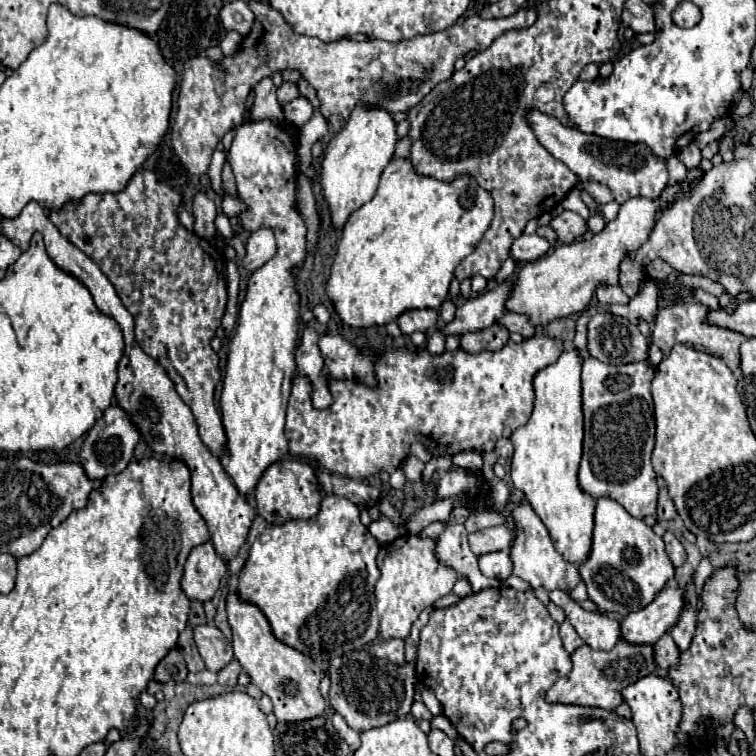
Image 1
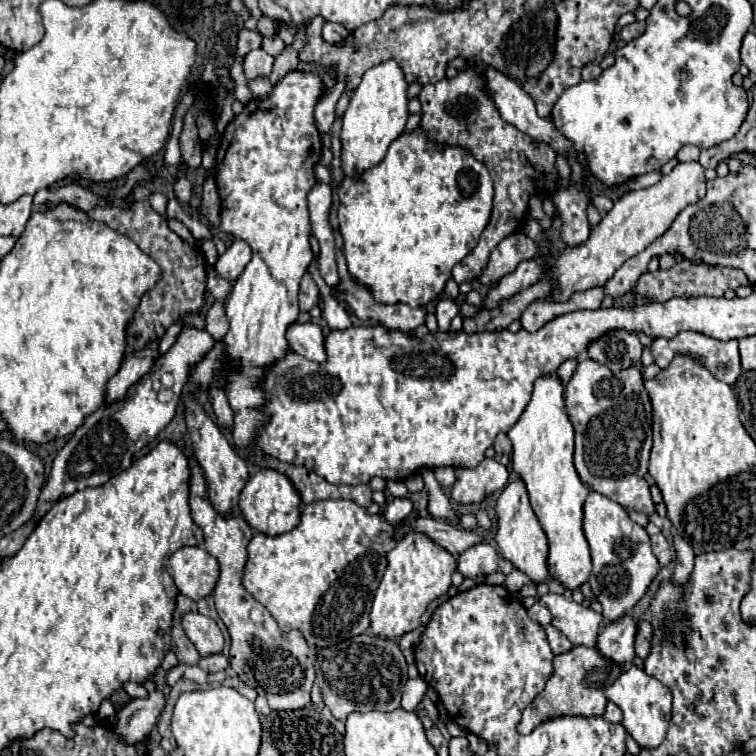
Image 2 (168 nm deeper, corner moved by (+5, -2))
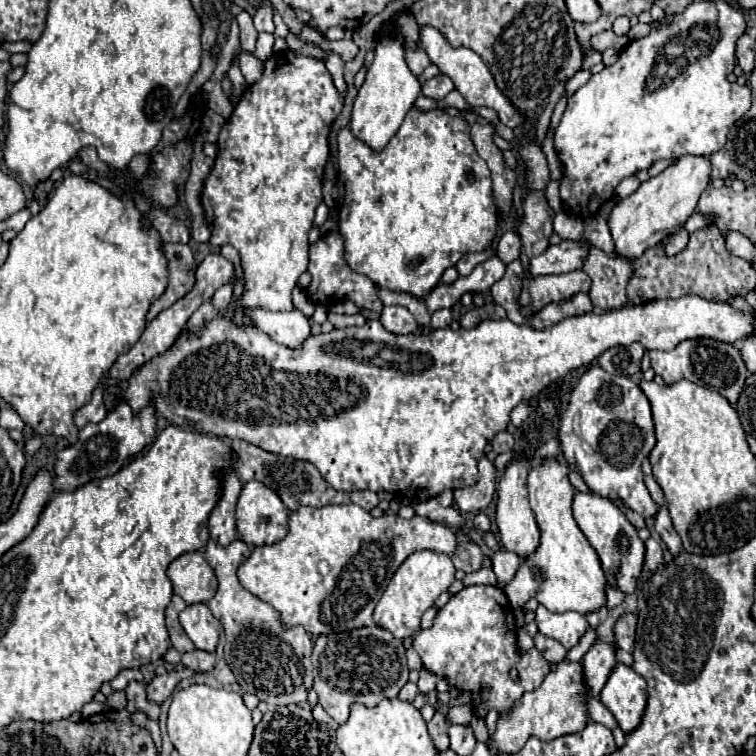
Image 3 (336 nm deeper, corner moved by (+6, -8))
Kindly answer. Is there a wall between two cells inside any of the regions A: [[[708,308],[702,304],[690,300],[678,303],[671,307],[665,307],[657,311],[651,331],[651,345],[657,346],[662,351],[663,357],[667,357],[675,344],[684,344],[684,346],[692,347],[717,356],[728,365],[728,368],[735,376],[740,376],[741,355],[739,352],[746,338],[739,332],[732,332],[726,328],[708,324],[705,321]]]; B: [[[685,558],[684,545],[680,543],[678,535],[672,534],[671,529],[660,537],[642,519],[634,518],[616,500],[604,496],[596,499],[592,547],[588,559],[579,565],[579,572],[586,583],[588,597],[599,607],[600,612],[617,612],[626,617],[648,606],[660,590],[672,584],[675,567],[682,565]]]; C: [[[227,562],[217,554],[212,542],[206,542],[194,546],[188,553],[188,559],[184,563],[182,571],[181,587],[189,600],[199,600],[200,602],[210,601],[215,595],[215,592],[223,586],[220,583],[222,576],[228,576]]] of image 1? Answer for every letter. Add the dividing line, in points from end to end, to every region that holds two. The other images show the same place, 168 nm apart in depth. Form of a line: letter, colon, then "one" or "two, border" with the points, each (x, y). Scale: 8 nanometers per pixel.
A: one
B: two, border (661, 537), (665, 553), (674, 567)
C: one

